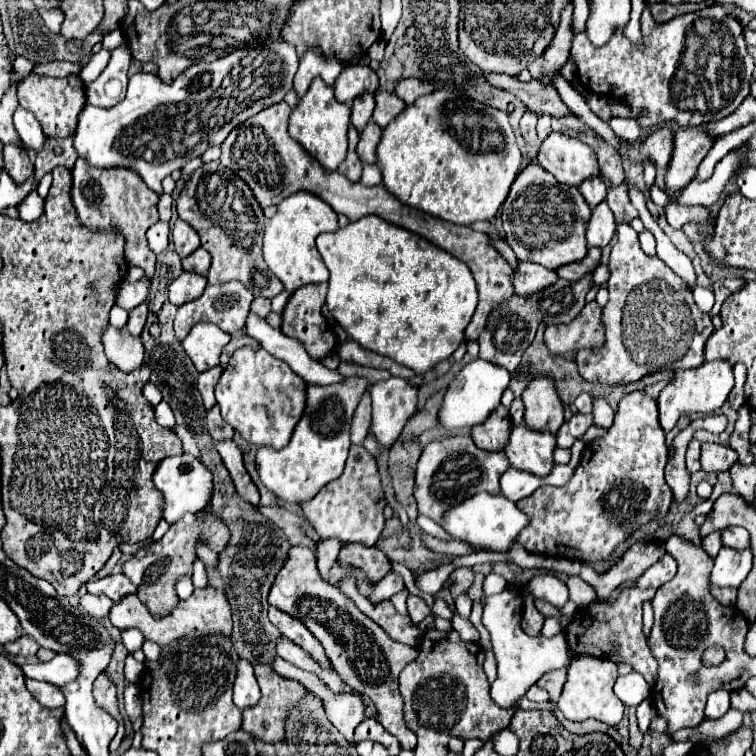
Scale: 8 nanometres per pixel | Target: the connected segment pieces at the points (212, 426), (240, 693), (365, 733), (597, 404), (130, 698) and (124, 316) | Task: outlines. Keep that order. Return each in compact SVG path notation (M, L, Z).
M214 406L214 408L208 412L206 422L208 422L208 432L210 432L210 436L212 436L216 442L220 442L220 440L232 440L234 428L232 428L228 422L222 420L218 406Z
M240 658L236 666L236 680L234 680L234 704L238 708L246 708L260 698L260 688L254 676L254 670L248 660Z
M374 718L365 719L364 722L356 728L354 740L360 742L362 738L370 738L370 740L374 740L374 742L384 744L392 754L398 754L398 752L400 752L398 740L396 740L394 736L390 736L390 732L386 732L386 730L382 728L382 724Z
M596 398L596 400L594 400L594 410L592 410L592 414L594 414L594 424L596 424L596 426L610 428L610 424L612 424L612 420L614 420L614 410L610 408L610 404L608 404L606 400Z
M128 684L124 690L124 708L126 714L134 726L134 732L142 728L142 704L140 704L140 692L136 684Z
M114 305L109 313L109 323L117 329L123 328L128 321L129 312L124 308Z

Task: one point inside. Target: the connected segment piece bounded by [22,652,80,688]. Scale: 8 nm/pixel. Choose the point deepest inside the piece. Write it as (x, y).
(63, 668)

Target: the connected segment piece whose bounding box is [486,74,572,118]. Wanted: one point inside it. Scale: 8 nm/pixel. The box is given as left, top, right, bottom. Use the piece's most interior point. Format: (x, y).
(537, 95)

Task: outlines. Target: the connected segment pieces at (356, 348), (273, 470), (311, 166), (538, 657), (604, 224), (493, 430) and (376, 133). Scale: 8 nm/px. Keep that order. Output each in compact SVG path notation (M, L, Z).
M348 340L344 342L342 346L338 346L338 356L346 362L356 362L356 364L364 364L364 366L372 366L372 368L384 368L388 370L392 376L402 376L406 380L414 378L416 372L412 368L406 368L398 362L394 362L392 358L388 356L382 356L382 354L376 354L372 350L366 350L362 348L358 342L354 340Z
M362 376L344 378L338 384L328 386L308 386L308 404L302 414L302 420L294 428L292 440L286 448L274 450L268 446L258 448L256 468L262 484L286 502L306 502L318 494L326 482L338 478L346 466L350 450L350 424L352 414L368 386L368 380Z
M278 102L268 106L266 110L258 112L254 118L248 118L242 122L242 126L236 126L228 138L222 142L222 166L234 170L246 184L254 190L254 196L258 198L260 206L266 208L270 204L280 204L284 198L288 198L294 192L306 190L316 196L320 196L324 202L328 202L336 212L346 214L348 220L358 220L366 214L378 214L390 224L400 224L402 228L420 234L422 238L430 240L438 248L450 252L452 256L466 262L466 266L472 270L474 280L478 284L480 292L480 304L474 312L472 322L464 330L466 340L476 340L478 334L484 330L488 314L492 308L500 302L506 302L514 296L514 270L512 266L502 258L502 254L490 246L490 236L486 232L476 232L470 226L458 226L446 220L440 220L436 216L424 214L420 210L414 210L412 206L402 204L394 194L388 194L382 184L378 186L362 186L360 182L346 180L340 172L324 172L324 168L306 154L306 150L288 134L288 116L292 108L286 102Z
M552 572L532 576L528 582L514 582L510 586L506 586L504 592L486 598L482 624L490 632L494 656L498 662L498 678L490 686L490 696L500 708L518 708L518 700L526 694L526 690L532 684L536 684L536 680L542 674L546 674L554 668L560 668L560 666L568 666L574 656L567 646L564 631L552 638L546 638L542 635L528 636L522 630L522 614L524 614L524 602L526 602L528 594L532 594L534 600L536 598L546 600L546 602L554 604L556 608L562 608L569 600L566 582L562 582Z
M606 202L598 204L592 210L592 218L588 222L588 232L586 232L588 246L604 248L612 240L614 230L616 230L616 222L614 222L614 214L612 214L610 206Z
M498 406L494 414L484 424L478 424L472 428L472 440L476 442L478 448L494 452L494 450L504 450L504 446L510 440L512 432L512 420L508 414L508 408Z
M368 122L368 126L364 128L364 132L360 134L360 142L358 142L358 156L364 164L376 164L376 148L380 142L382 130L376 122Z

